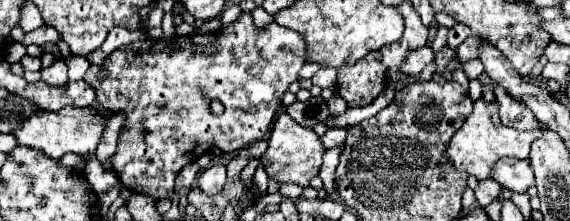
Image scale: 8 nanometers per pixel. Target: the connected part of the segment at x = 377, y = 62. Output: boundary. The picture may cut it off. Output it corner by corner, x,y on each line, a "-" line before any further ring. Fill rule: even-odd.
379,51
369,53
355,65
343,65
337,69
337,93
351,105
363,107
377,99
387,87
387,67
383,65

